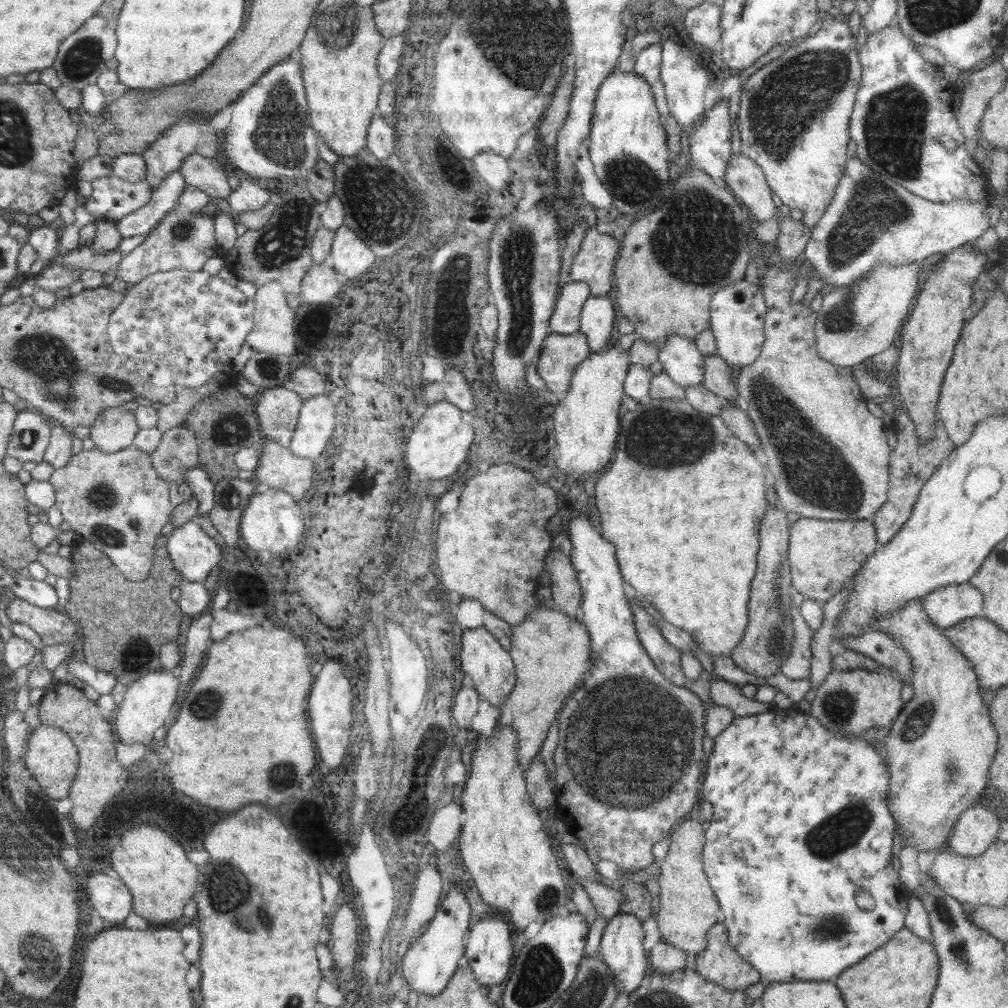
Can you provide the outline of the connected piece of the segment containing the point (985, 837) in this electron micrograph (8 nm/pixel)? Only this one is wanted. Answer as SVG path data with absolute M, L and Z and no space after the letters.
M981 805L968 808L965 812L962 812L957 823L953 826L952 835L947 840L950 848L962 856L978 856L982 854L997 840L998 829L1002 825L998 819L999 813L996 809L986 809Z

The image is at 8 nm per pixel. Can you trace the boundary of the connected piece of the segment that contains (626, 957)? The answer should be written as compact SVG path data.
M619 912L615 914L605 926L601 936L601 959L611 970L619 993L633 993L644 982L648 961L643 942L644 931L642 930L642 922L630 913Z

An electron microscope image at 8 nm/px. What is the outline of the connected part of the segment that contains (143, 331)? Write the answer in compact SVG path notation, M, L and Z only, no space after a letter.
M175 269L167 272L156 272L151 276L143 278L138 284L128 287L124 300L112 311L107 326L108 340L114 353L121 358L124 366L134 374L141 376L143 380L155 385L174 384L177 387L196 388L199 390L216 372L226 371L230 367L230 360L239 352L242 344L245 343L248 333L254 328L253 312L255 311L255 300L248 299L237 287L226 283L218 276L197 271L190 272L185 269Z

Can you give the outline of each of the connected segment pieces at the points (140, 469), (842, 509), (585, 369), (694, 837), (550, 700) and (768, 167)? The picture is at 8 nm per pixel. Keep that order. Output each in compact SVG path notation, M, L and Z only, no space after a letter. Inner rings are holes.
M133 444L112 454L106 454L96 446L91 450L83 449L72 455L66 466L56 468L48 482L54 487L55 505L60 509L63 521L70 524L77 537L92 542L128 580L141 581L150 574L154 545L160 540L162 527L168 524L175 509L169 499L169 482L158 476L150 454Z
M769 266L764 272L761 282L767 313L764 324L764 343L758 358L751 364L738 368L735 371L734 384L739 394L739 399L744 407L745 413L750 417L754 425L761 450L766 454L768 466L767 475L774 476L771 483L776 490L778 502L786 512L796 512L800 517L808 517L822 520L862 520L873 522L875 512L887 501L889 487L889 458L891 455L890 446L886 440L886 425L881 418L874 416L867 407L867 398L863 396L858 387L852 367L839 367L824 360L817 351L816 338L814 338L814 323L818 315L810 306L799 303L792 303L792 290L798 280L794 267L782 268L782 266Z
M605 346L601 351L590 353L574 370L570 390L559 401L553 414L554 438L556 439L556 466L565 476L575 475L584 480L600 471L612 458L620 430L620 405L624 396L624 381L631 364L628 351L615 346Z
M701 819L681 820L668 838L669 851L661 863L658 882L660 885L658 918L656 920L661 939L688 954L706 949L707 934L717 922L720 905L703 869L703 846L705 831Z
M540 607L534 609L525 619L511 627L511 647L509 648L515 672L516 683L513 691L508 695L506 706L501 708L498 725L510 727L518 738L518 762L523 772L530 763L539 756L540 748L552 722L558 717L564 707L564 702L570 698L572 692L580 686L584 674L590 669L591 640L587 628L582 621L574 620L558 608Z
M844 13L829 15L807 37L796 40L790 48L769 63L757 65L740 91L740 110L737 115L741 136L741 153L763 170L775 200L790 209L803 213L804 229L814 228L832 203L838 183L846 170L850 117L855 96L861 85L862 67L857 41L848 27Z

